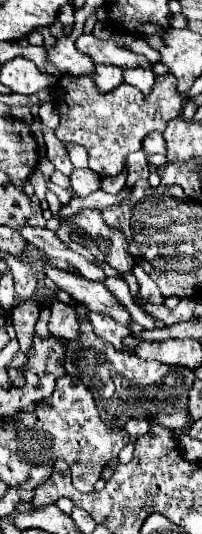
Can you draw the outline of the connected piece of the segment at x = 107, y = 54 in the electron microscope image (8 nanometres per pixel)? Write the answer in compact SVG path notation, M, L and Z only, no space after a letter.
M82 34L76 40L76 48L80 48L80 52L88 52L88 56L92 56L92 60L96 60L96 64L114 64L120 68L152 70L152 64L146 56L124 50L124 48L116 46L114 40L98 40L92 34Z

